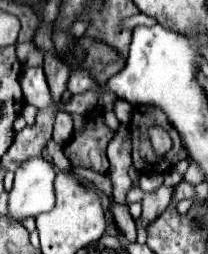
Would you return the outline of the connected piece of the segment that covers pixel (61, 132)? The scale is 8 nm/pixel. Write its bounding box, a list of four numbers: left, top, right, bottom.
[52,111,74,147]

